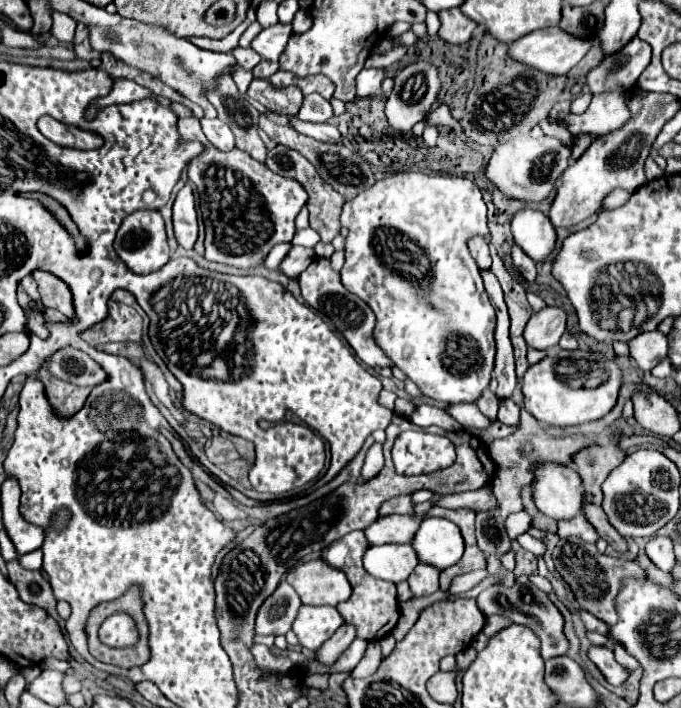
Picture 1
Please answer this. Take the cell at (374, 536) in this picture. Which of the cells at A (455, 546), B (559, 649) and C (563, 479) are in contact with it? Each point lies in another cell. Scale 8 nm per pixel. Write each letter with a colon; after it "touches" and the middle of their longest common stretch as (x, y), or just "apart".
A: touches (418, 528)
B: apart
C: apart

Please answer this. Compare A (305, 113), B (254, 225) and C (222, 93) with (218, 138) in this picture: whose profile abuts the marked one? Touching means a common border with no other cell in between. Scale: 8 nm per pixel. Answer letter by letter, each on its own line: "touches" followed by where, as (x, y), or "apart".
A: apart
B: touches (210, 141)
C: touches (230, 129)

